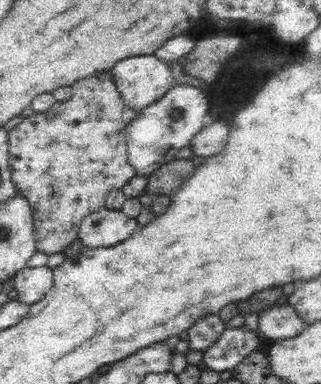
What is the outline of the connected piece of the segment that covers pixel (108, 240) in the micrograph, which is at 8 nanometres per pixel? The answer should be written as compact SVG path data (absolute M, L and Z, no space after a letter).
M103 207L83 218L78 238L89 249L113 247L129 239L137 228L136 218L127 217L121 210Z

